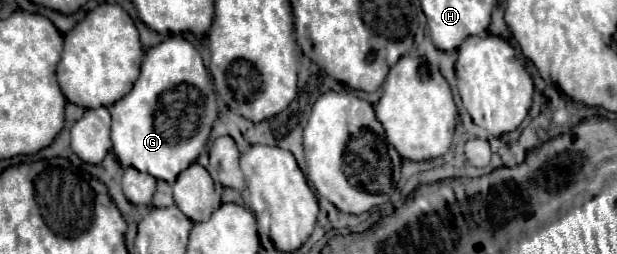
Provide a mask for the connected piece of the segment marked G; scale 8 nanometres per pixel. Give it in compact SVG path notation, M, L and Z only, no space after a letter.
M171 36L169 40L149 48L145 52L141 74L133 86L133 90L117 100L113 106L109 106L109 112L113 116L111 126L111 142L113 152L123 168L137 168L141 172L147 172L155 176L157 180L165 180L169 184L175 182L177 174L181 170L189 168L193 162L197 162L199 154L207 146L207 138L211 132L211 126L217 118L217 102L213 96L213 88L207 76L207 70L203 66L203 60L195 46L187 42L183 36Z

